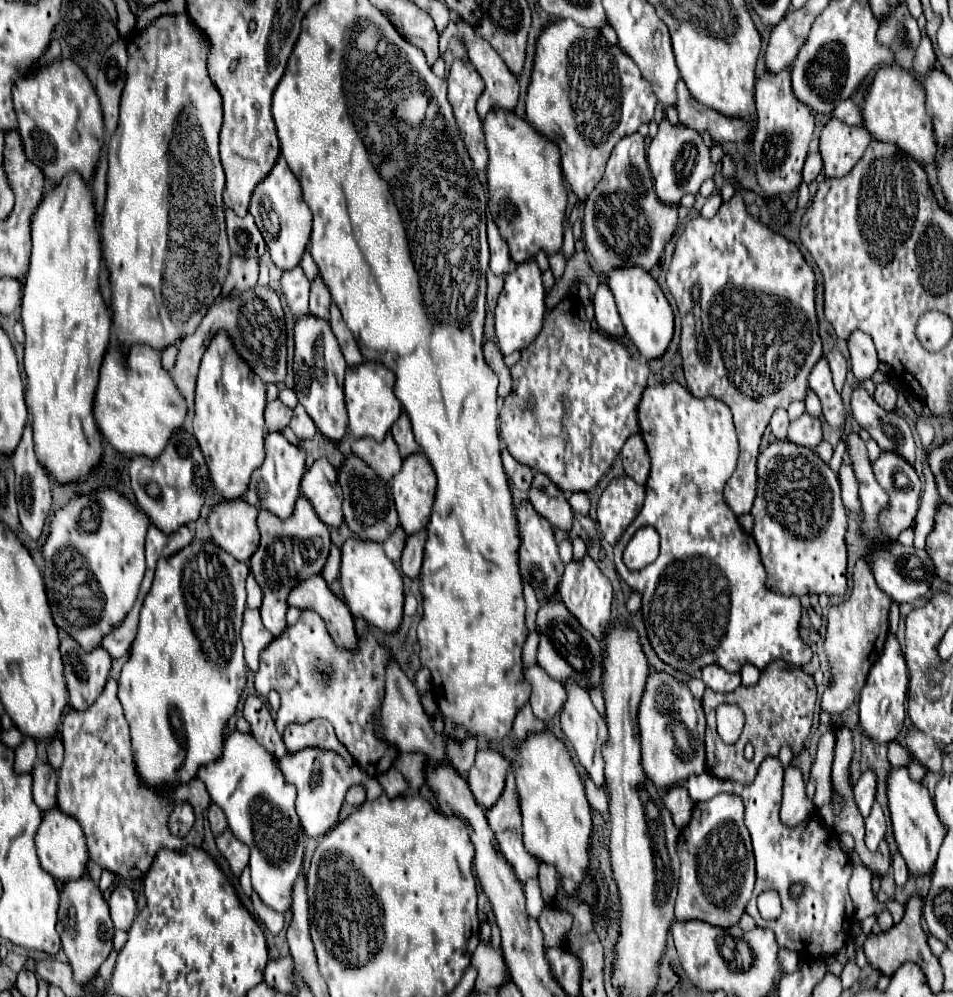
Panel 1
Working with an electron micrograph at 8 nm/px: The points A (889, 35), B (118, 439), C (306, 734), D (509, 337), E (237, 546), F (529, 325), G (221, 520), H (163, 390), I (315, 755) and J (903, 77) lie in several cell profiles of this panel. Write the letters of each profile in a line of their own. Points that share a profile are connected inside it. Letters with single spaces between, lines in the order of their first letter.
A
B H
C
D F
E G
I
J

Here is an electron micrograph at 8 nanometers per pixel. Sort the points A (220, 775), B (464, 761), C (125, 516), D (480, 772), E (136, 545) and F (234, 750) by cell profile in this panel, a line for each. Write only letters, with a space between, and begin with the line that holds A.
A F
B
C E
D

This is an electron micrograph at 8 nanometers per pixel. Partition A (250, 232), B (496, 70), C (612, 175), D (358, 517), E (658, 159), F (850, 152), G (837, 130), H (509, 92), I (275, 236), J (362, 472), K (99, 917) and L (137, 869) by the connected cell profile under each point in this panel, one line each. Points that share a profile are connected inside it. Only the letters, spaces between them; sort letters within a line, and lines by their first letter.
A
B H
C
D J
E
F G
I
K
L

